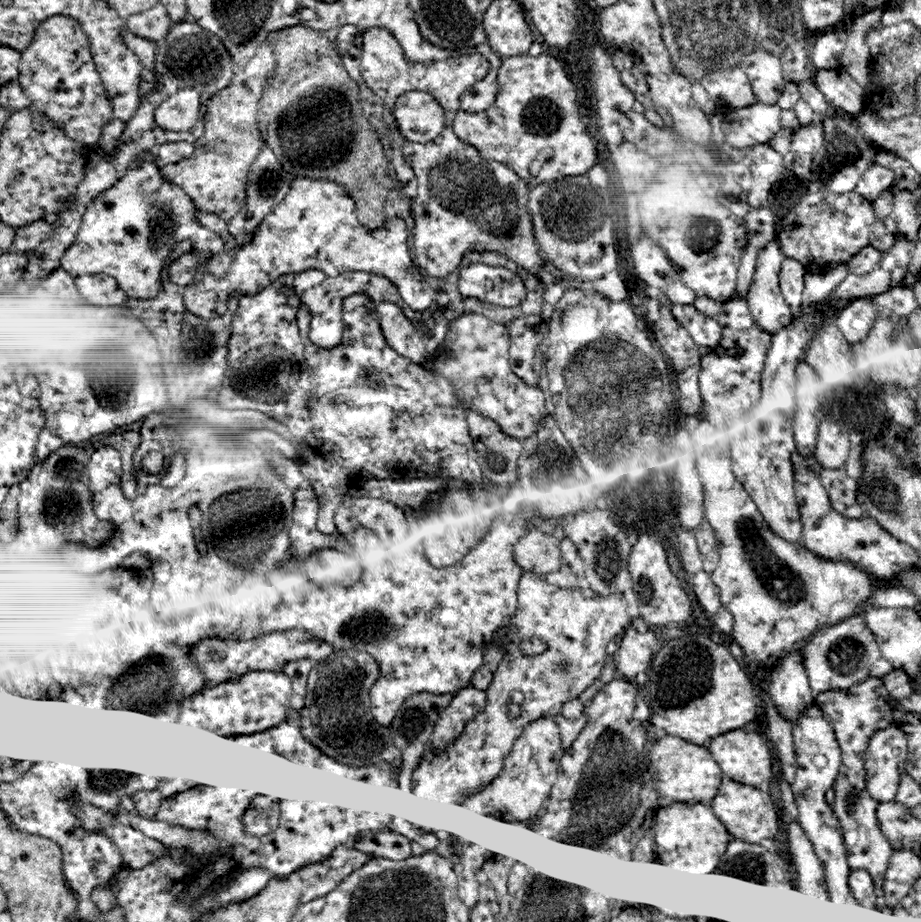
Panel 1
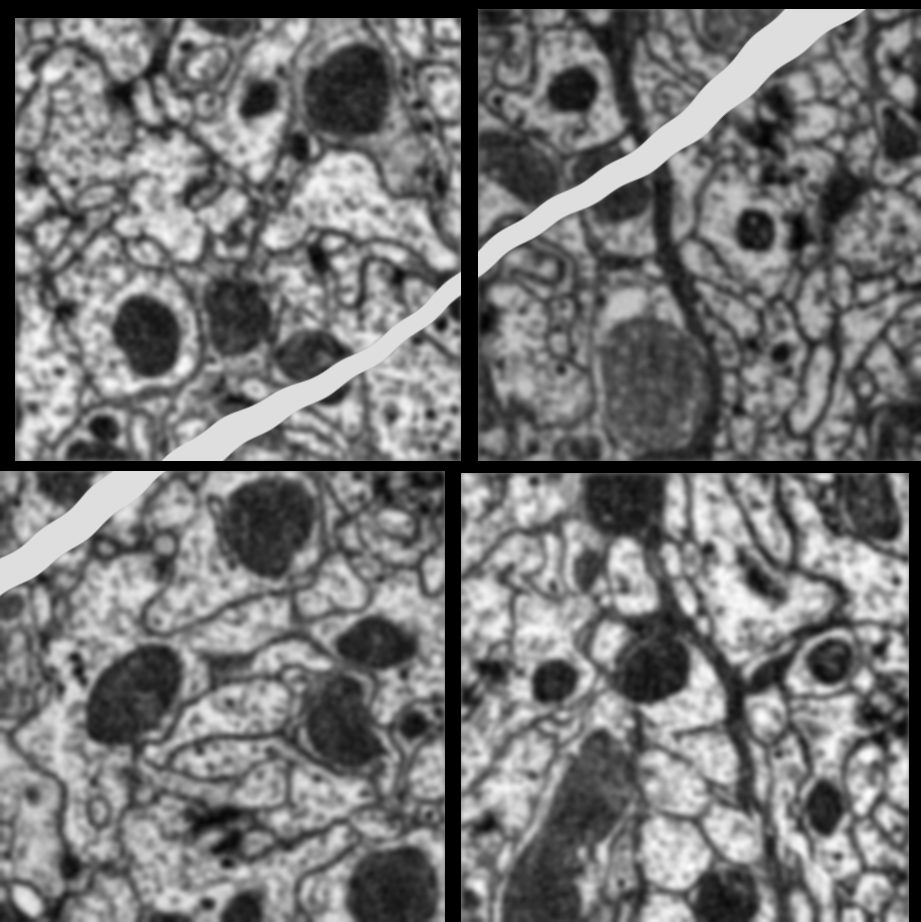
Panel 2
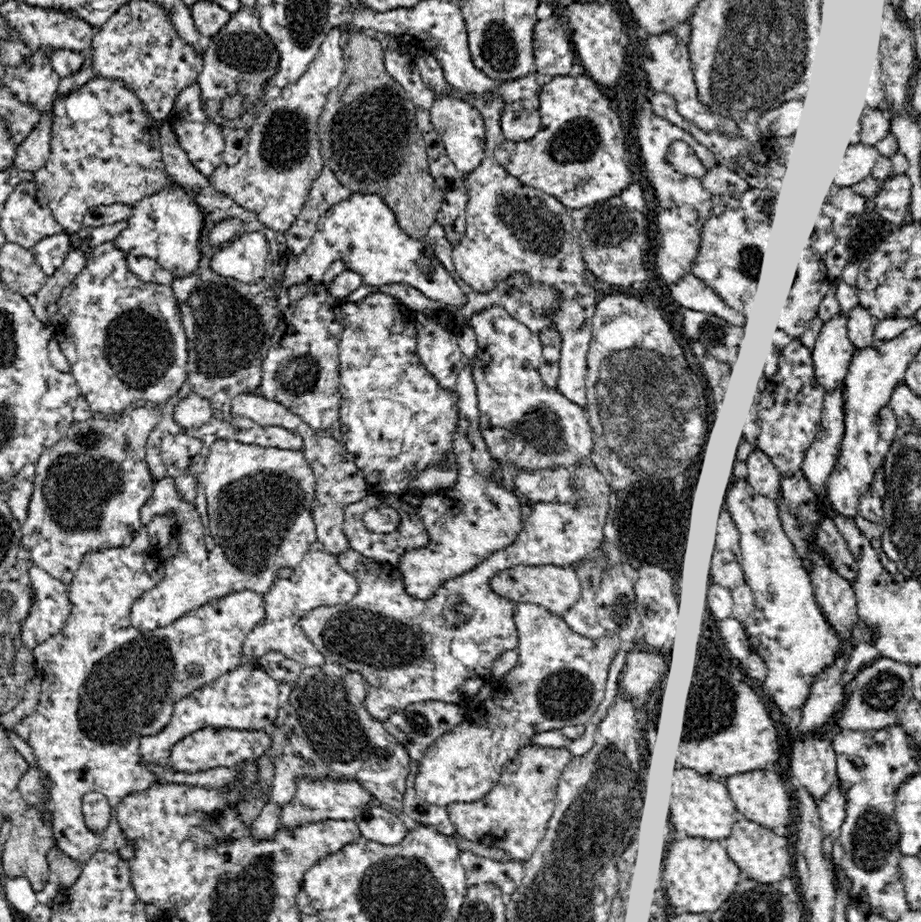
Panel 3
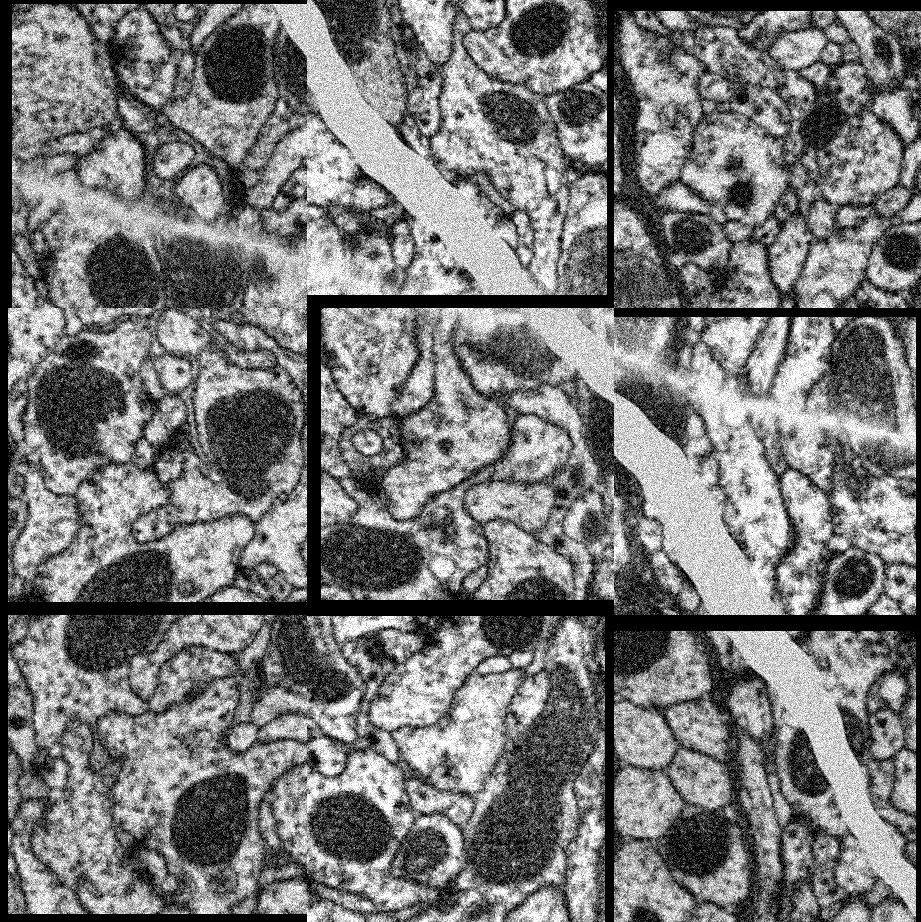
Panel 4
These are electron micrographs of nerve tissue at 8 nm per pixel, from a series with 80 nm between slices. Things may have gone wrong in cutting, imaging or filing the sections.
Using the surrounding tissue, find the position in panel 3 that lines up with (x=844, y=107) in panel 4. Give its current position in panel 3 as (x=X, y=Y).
(x=887, y=225)

